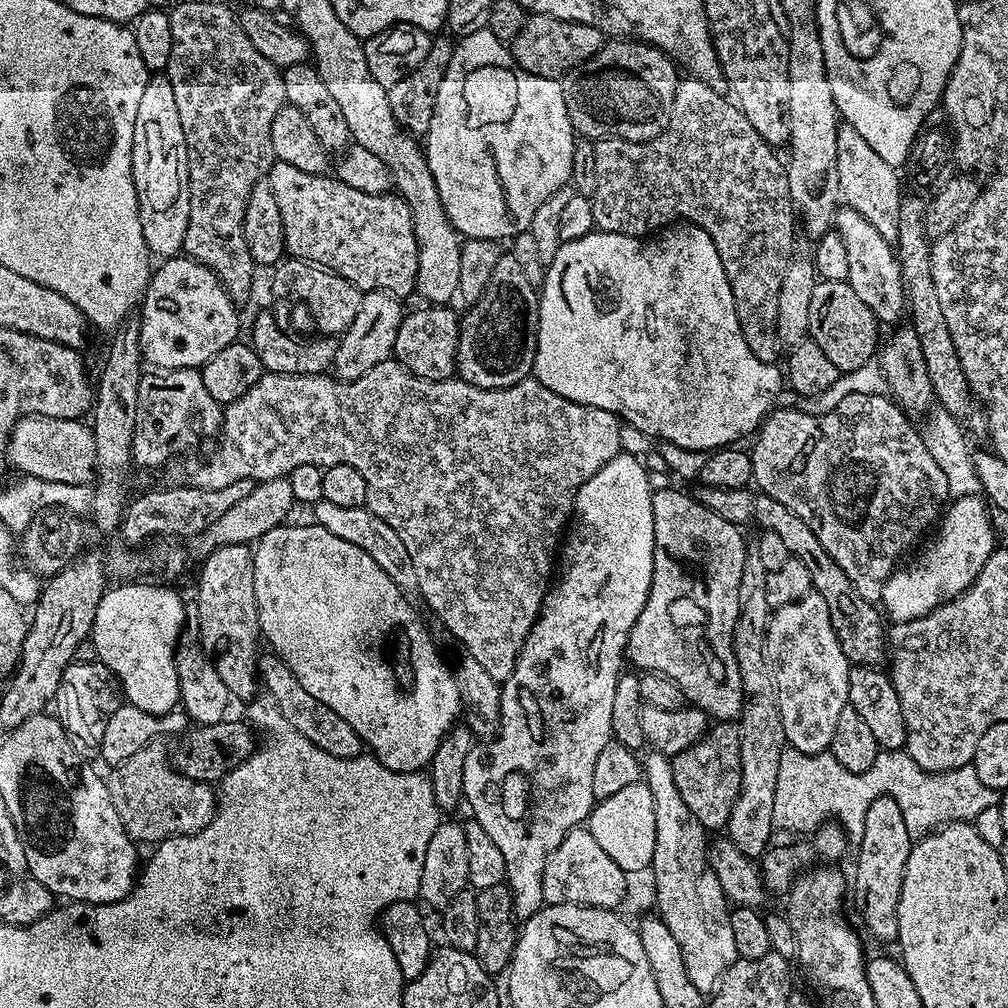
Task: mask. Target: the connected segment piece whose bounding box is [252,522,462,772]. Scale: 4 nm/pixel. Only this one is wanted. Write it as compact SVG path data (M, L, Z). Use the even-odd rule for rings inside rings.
M315 522L309 524L285 523L279 528L270 530L261 540L255 541L252 561L254 562L254 598L258 602L258 622L260 630L265 641L269 640L271 651L275 652L294 670L294 678L302 682L302 687L322 706L330 706L334 714L346 718L350 726L360 736L365 745L368 744L373 753L378 757L380 763L385 764L390 770L395 772L419 772L427 769L431 760L434 758L434 752L442 742L443 736L451 731L458 717L462 712L458 686L452 677L452 668L444 665L444 660L440 657L440 652L436 649L436 644L432 641L432 636L428 633L426 625L420 621L420 616L416 613L416 608L411 604L409 597L400 587L366 554L366 550L358 550L354 542L346 542L338 538L338 534L330 534L330 530L320 527Z

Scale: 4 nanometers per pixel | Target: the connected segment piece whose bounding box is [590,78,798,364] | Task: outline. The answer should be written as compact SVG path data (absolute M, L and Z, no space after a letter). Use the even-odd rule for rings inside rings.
M695 78L681 79L674 90L674 106L670 110L670 122L662 130L662 134L655 136L653 140L598 140L594 143L595 157L595 189L590 197L594 210L594 222L601 232L613 232L614 234L626 234L627 236L647 237L673 222L687 222L696 224L714 242L718 250L718 258L722 258L722 270L726 270L726 278L730 282L730 290L734 294L734 306L738 314L738 322L742 330L742 338L746 338L746 346L750 346L750 354L758 358L758 362L776 364L779 361L782 345L778 338L778 290L782 290L782 274L786 274L786 266L792 261L794 249L792 243L798 236L798 213L792 207L790 198L790 182L788 181L788 169L785 161L775 156L773 145L765 142L750 126L746 114L724 92L716 92L706 82Z

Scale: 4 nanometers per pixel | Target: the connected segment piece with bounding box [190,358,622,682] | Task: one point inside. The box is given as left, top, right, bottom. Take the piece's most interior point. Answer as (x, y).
(480, 483)

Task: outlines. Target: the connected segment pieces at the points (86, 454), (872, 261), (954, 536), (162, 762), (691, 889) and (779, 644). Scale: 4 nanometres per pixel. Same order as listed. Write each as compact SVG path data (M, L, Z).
M25 416L17 420L6 445L8 463L33 480L59 484L93 483L98 472L96 442L91 427L83 419L63 420L53 416Z
M847 206L837 207L834 230L842 242L846 242L846 258L850 265L848 284L866 302L881 325L895 325L895 320L905 315L906 295L900 277L900 261L896 259L893 245L888 244L886 238L882 238L882 234L878 234L878 230L874 230L866 218L862 218L862 214Z
M979 495L957 496L947 505L935 529L936 537L927 541L928 549L921 554L920 561L909 568L897 567L884 584L879 603L882 605L883 615L889 621L901 624L922 618L934 609L941 608L943 604L950 603L976 581L982 566L986 566L986 558L990 558L992 549L998 544L992 533L992 520L988 517L988 510L990 511L989 505Z
M157 738L146 742L126 762L107 773L108 793L122 818L125 834L141 845L155 846L169 836L194 836L216 816L217 793L211 783L191 780L172 766L170 748Z
M649 751L647 755L642 760L642 783L650 790L650 798L654 798L656 841L650 875L656 879L656 904L660 907L658 915L666 922L666 926L670 926L670 934L674 934L678 946L682 946L682 959L686 961L686 974L690 974L690 982L694 982L700 992L711 994L719 986L724 971L738 958L734 950L734 930L730 930L730 901L708 864L709 833L686 807L682 794L678 794L671 759L661 752Z
M816 591L807 592L798 602L775 609L769 616L764 657L778 694L785 741L802 750L802 754L829 751L838 714L849 707L850 665L846 654L842 654L842 646L836 641L826 601Z

